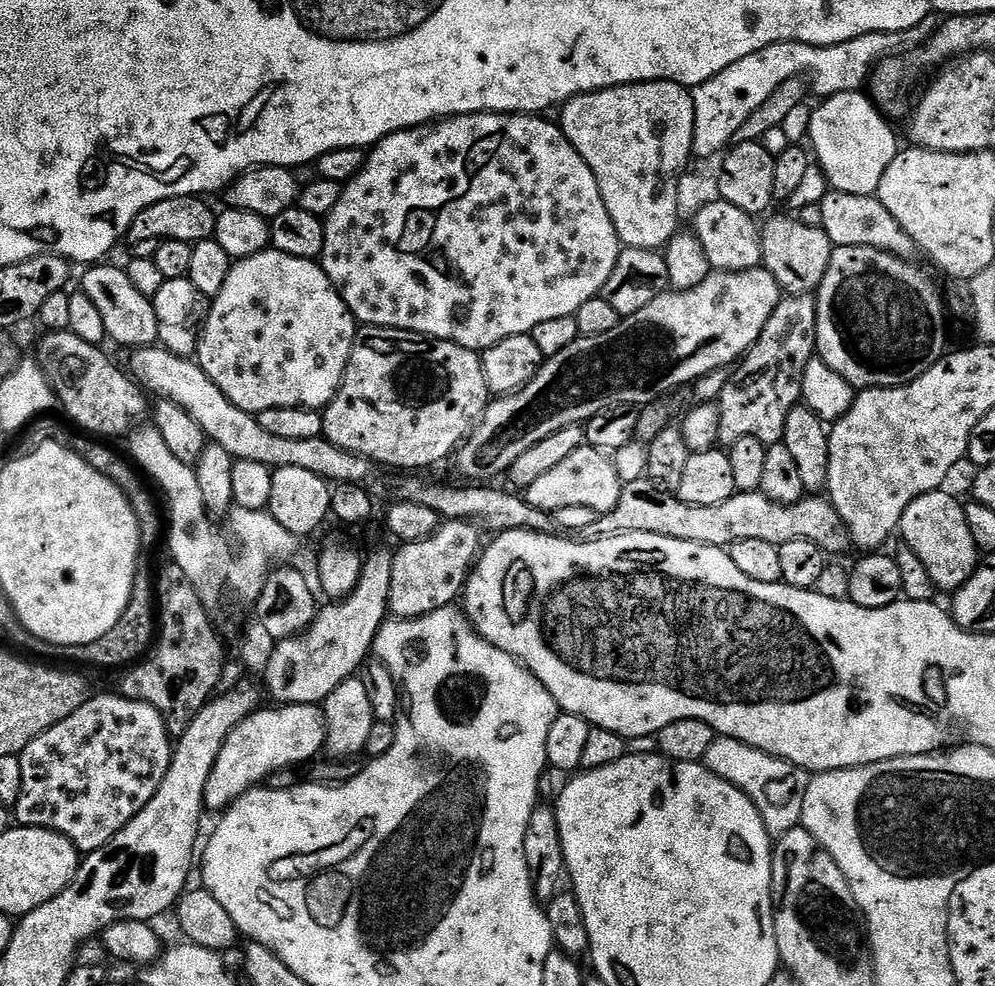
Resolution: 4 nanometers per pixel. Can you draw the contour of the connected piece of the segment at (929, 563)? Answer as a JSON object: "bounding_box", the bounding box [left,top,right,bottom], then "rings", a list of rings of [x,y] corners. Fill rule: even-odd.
{"bounding_box":[898,490,978,588],"rings":[[[948,490],[927,492],[914,498],[914,502],[906,506],[906,514],[902,514],[898,532],[904,535],[909,550],[920,559],[921,566],[938,587],[961,588],[976,572],[978,549],[974,534],[970,534],[968,513],[965,505],[960,505]]]}

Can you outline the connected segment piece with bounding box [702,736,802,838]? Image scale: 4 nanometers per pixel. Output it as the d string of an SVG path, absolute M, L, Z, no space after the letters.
M722 736L712 741L702 763L714 774L718 774L718 778L730 782L751 798L752 805L768 828L769 837L779 838L800 824L802 799L798 797L802 792L802 779L801 773L790 762L770 758L757 748L751 748L729 736Z

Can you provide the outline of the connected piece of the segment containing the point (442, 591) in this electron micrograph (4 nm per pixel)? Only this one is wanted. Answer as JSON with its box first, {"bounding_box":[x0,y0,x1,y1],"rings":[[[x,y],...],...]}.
{"bounding_box":[388,520,482,618],"rings":[[[444,520],[432,535],[420,541],[405,543],[400,548],[401,552],[397,551],[392,558],[388,591],[391,611],[396,611],[400,618],[415,618],[447,605],[444,603],[451,598],[456,579],[458,584],[481,551],[480,538],[482,532],[467,520]]]}

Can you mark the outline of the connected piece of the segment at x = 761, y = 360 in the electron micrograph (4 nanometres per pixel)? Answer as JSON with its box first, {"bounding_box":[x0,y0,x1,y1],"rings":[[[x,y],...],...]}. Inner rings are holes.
{"bounding_box":[719,295,816,446],"rings":[[[785,295],[766,322],[756,343],[735,369],[736,377],[720,392],[719,443],[731,446],[742,438],[758,438],[766,446],[779,444],[792,408],[802,400],[802,378],[816,352],[816,297]]]}

